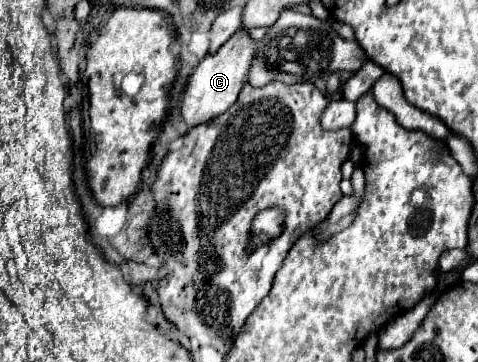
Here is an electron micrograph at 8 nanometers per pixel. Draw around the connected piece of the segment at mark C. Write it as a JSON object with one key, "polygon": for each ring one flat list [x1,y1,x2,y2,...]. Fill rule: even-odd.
{"polygon":[[240,30,216,54,206,56,198,64,198,68,192,72,188,80,184,100,180,106,182,118,190,128,212,120,214,116,226,112,236,102,242,86,248,82,248,72,254,56,256,56,256,42,250,38,248,30]]}

